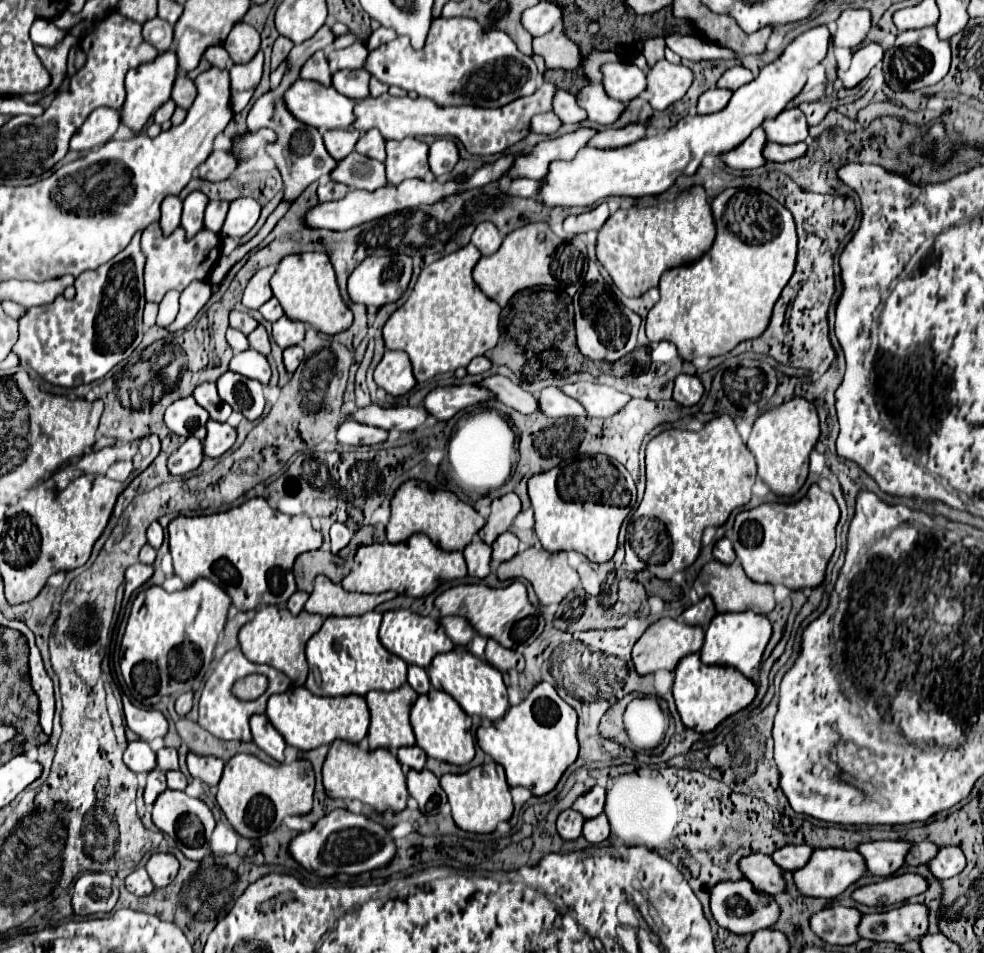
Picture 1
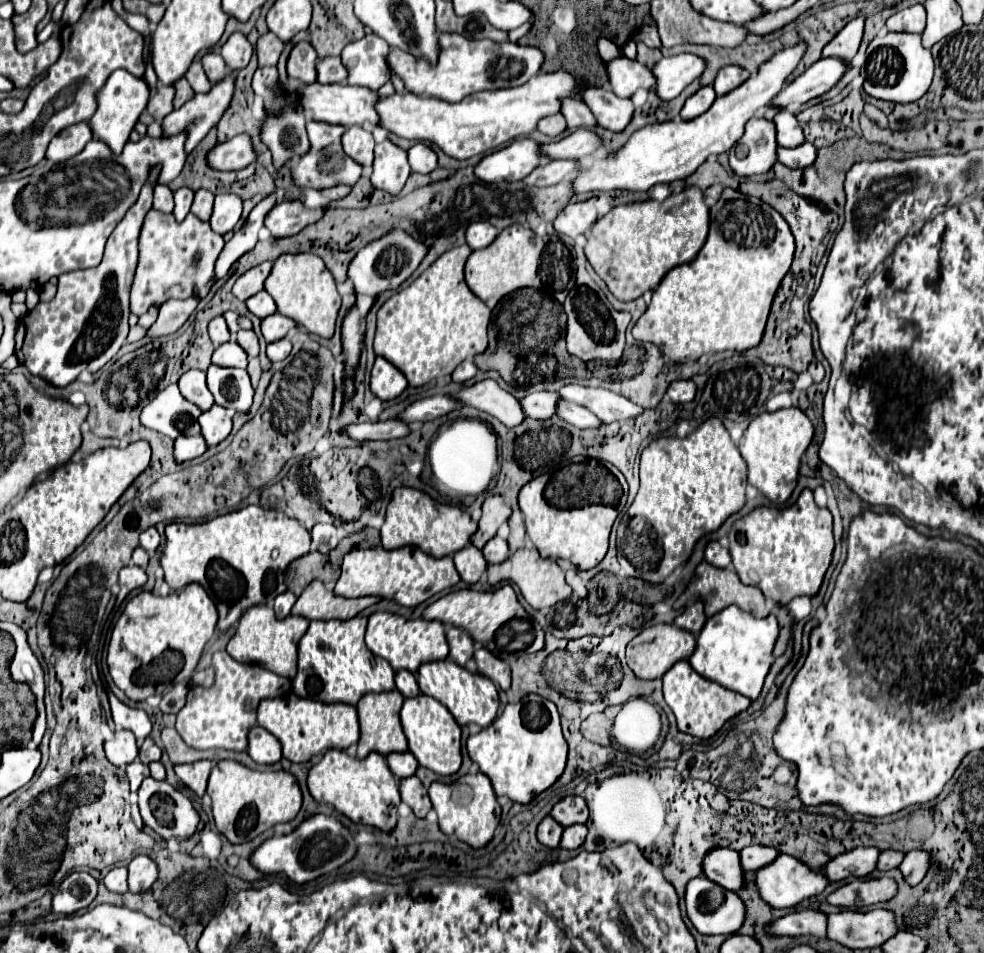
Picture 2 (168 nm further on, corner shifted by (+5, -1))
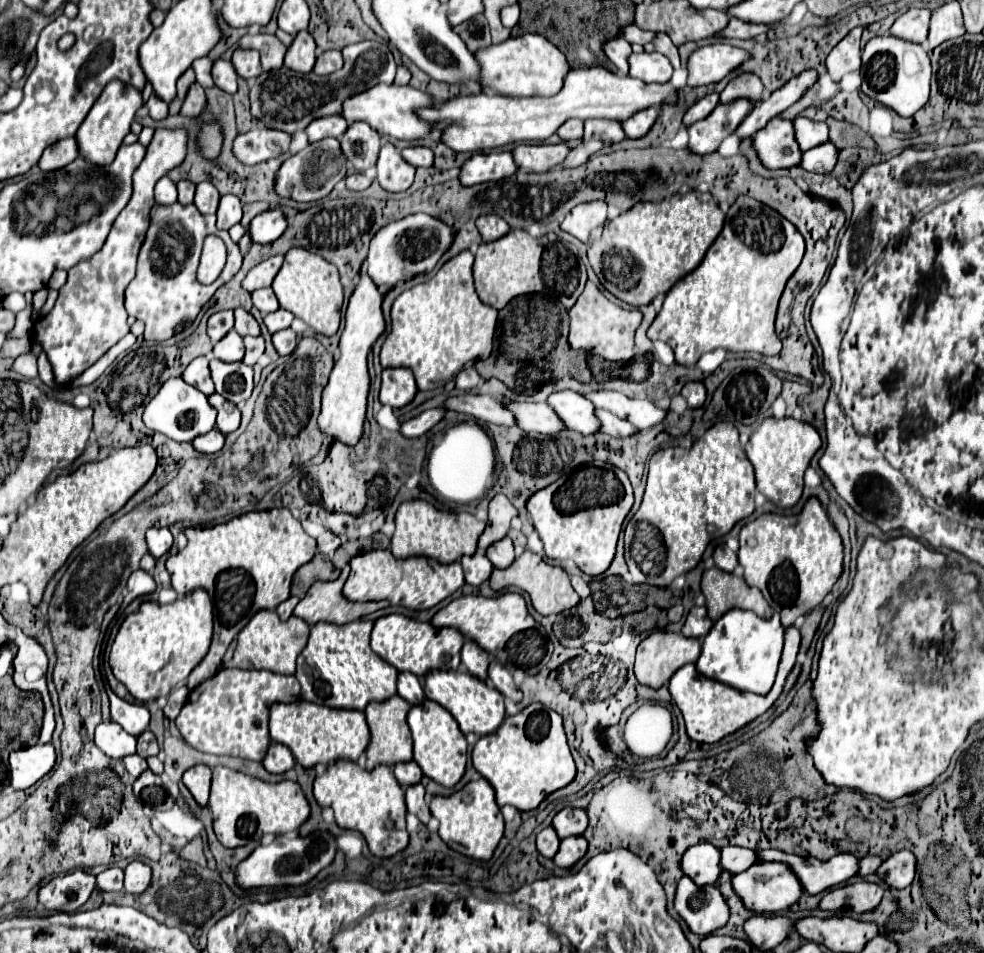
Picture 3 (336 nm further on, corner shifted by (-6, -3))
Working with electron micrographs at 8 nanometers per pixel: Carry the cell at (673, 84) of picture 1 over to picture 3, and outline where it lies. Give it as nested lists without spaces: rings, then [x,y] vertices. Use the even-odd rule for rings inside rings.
[[[714,43],[700,47],[688,61],[688,85],[710,85],[722,81],[730,71],[750,59],[750,53],[726,43]]]

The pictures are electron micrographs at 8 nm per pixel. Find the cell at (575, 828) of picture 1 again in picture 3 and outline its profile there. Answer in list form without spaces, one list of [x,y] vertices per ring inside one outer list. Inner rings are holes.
[[[546,827],[538,833],[536,837],[536,849],[544,855],[544,857],[554,857],[556,851],[558,851],[558,845],[560,845],[560,839],[556,839],[556,831],[552,831],[552,827]]]

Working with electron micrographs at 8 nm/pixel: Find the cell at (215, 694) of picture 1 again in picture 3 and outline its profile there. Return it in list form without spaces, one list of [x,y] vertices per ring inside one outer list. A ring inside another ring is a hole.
[[[220,669],[214,677],[190,691],[186,705],[174,719],[184,741],[212,755],[230,755],[248,761],[262,761],[268,747],[268,711],[272,703],[292,703],[300,697],[300,683],[294,675],[280,675],[270,671]]]

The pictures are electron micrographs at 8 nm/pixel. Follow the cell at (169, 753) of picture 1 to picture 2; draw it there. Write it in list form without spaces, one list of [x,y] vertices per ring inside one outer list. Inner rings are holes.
[[[147,737],[147,739],[143,741],[143,745],[139,747],[139,757],[141,757],[141,761],[143,761],[145,765],[149,765],[149,763],[153,763],[153,761],[161,761],[161,749],[153,743],[151,737]]]

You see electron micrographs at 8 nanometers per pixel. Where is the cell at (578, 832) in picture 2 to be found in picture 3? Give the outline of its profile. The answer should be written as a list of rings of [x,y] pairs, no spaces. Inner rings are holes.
[[[580,835],[580,837],[572,837],[572,839],[562,839],[560,841],[560,849],[558,853],[552,857],[552,861],[556,863],[556,867],[562,867],[562,869],[570,869],[576,861],[580,861],[586,853],[586,839]]]

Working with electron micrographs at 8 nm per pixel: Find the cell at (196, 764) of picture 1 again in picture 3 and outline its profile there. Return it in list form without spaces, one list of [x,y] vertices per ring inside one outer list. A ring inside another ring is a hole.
[[[196,765],[190,767],[184,777],[182,783],[188,787],[188,791],[192,793],[192,797],[196,799],[198,805],[206,805],[208,803],[208,795],[210,795],[210,779],[212,779],[212,769],[206,765]]]

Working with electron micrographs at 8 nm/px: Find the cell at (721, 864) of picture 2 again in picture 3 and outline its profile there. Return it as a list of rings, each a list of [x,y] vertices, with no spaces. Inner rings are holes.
[[[698,843],[684,851],[680,859],[680,869],[696,885],[712,885],[720,871],[720,849],[710,843]]]

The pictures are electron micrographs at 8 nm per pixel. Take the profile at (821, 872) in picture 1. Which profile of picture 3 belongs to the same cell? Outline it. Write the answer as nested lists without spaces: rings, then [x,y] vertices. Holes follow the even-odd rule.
[[[760,863],[760,865],[752,865],[746,871],[742,871],[738,875],[732,875],[730,883],[732,883],[732,891],[742,899],[744,907],[750,909],[750,911],[754,911],[754,913],[784,911],[790,905],[794,905],[798,901],[798,897],[802,895],[800,881],[782,863]]]

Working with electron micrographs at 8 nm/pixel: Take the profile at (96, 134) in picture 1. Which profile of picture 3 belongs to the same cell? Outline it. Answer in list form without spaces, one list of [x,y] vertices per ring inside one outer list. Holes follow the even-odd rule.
[[[74,137],[62,139],[60,143],[54,143],[54,145],[46,147],[42,157],[38,159],[38,167],[42,171],[56,171],[56,169],[62,169],[68,163],[72,163],[76,157],[78,157],[78,151],[76,151]]]

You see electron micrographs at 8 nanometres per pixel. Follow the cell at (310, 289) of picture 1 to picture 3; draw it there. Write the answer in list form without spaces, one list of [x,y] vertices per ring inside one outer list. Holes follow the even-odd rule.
[[[290,249],[284,255],[284,263],[278,275],[274,277],[272,289],[278,297],[280,307],[300,317],[316,333],[334,335],[338,331],[340,319],[342,319],[340,309],[344,301],[344,291],[342,291],[336,267],[326,259],[322,259],[320,255],[314,255],[306,249]]]

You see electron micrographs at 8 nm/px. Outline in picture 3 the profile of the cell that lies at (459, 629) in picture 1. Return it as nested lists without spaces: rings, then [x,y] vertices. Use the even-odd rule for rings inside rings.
[[[466,641],[462,647],[462,665],[470,675],[478,677],[480,681],[486,681],[490,655],[484,649],[480,649],[474,641]]]

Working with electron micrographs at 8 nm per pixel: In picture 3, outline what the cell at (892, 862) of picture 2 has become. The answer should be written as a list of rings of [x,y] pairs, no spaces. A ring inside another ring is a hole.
[[[866,855],[866,857],[862,857],[860,863],[858,863],[858,875],[864,877],[864,875],[874,873],[874,871],[880,867],[880,863],[882,863],[880,857],[874,857],[874,855]]]

